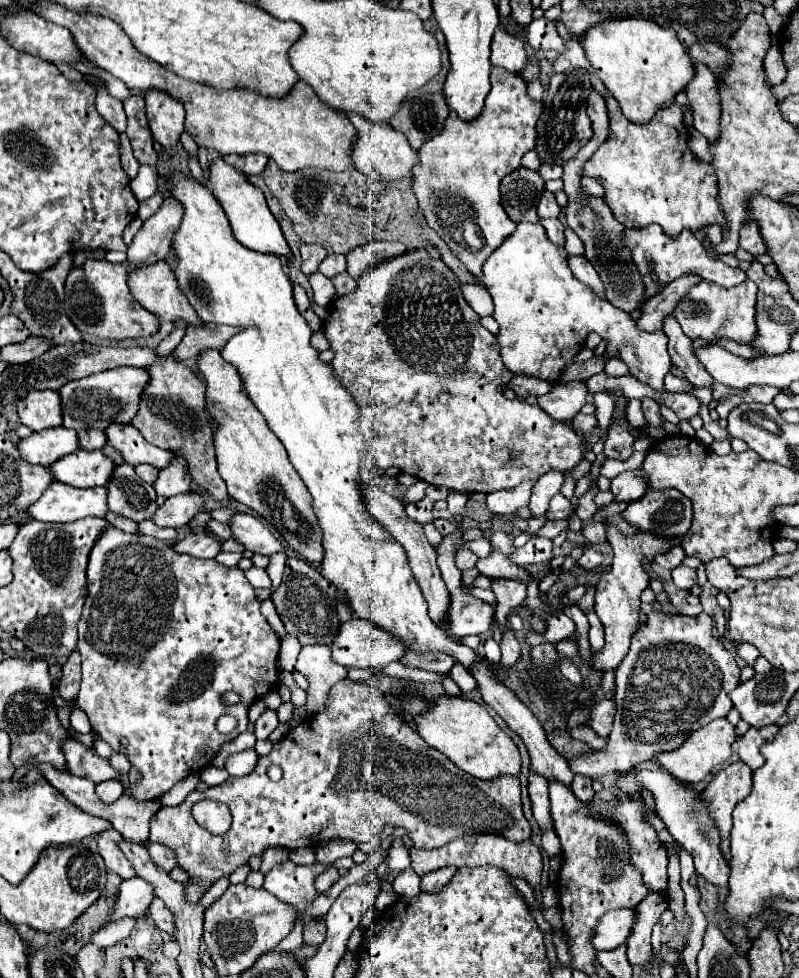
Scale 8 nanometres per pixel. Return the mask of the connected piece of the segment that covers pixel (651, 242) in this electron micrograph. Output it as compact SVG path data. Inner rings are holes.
M650 224L642 230L626 230L624 240L626 240L626 246L632 250L632 260L638 264L638 270L642 270L642 276L646 280L646 296L648 298L654 296L656 292L660 292L658 284L666 286L666 282L674 280L676 276L682 276L682 272L700 272L700 276L704 280L716 282L718 286L726 286L726 288L738 284L738 282L744 282L748 278L746 272L742 272L740 268L730 268L722 260L712 258L704 250L698 236L690 230L684 230L678 240L670 240L670 236L666 236L664 230L658 228L658 224ZM652 272L656 272L658 282L652 280Z

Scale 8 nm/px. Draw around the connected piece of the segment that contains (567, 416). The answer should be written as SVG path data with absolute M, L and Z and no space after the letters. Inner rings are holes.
M554 384L546 396L538 396L538 406L558 422L572 422L572 418L586 404L586 386L578 384Z

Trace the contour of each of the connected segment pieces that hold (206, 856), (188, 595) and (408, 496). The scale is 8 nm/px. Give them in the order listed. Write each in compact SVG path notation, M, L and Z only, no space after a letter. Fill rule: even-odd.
M344 678L344 680L336 682L336 684L330 688L328 698L326 698L326 704L324 704L324 710L320 710L318 714L310 716L308 720L304 720L302 724L298 724L296 728L292 728L282 740L274 742L272 752L270 752L268 756L260 756L256 768L254 768L250 774L240 776L240 778L230 776L224 784L214 786L214 788L208 788L206 792L194 790L194 792L192 792L182 804L178 804L178 806L162 806L162 808L156 812L156 816L152 818L152 822L150 822L150 830L152 830L152 832L150 832L150 842L162 842L162 844L166 844L168 848L172 848L172 850L176 852L176 856L178 856L178 866L184 868L184 870L190 874L190 882L186 884L186 900L188 900L188 902L198 902L198 898L202 898L202 894L204 894L218 878L230 876L238 866L246 864L246 862L248 862L252 856L256 856L256 854L260 856L268 846L284 846L284 848L292 850L292 848L316 846L316 844L320 844L320 842L334 840L334 838L344 838L344 840L352 840L352 842L360 844L360 842L368 842L368 840L380 836L380 832L384 830L386 824L394 824L394 826L406 828L408 834L410 834L410 838L412 838L412 842L414 842L414 846L416 846L416 848L426 848L426 850L428 850L428 848L440 848L440 846L452 842L454 838L466 836L466 834L500 834L500 836L504 836L504 838L508 838L508 840L514 840L514 842L522 842L522 840L530 838L530 824L528 824L528 820L526 820L524 814L522 814L520 782L518 782L516 776L498 776L498 778L494 778L494 780L478 780L478 778L466 774L466 772L460 770L456 764L452 764L442 752L438 752L436 748L430 748L430 746L422 740L422 736L418 736L418 732L412 730L412 728L406 724L404 718L400 718L398 708L392 706L392 702L386 698L384 692L380 692L378 688L368 686L368 684L364 684L364 682L354 682L354 680L350 680L350 678ZM412 760L418 762L418 774L416 774L416 776L412 776L412 774L414 774L414 772L412 772ZM270 764L278 764L278 766L284 770L284 776L282 776L280 782L272 782L272 780L266 776L266 770L268 770ZM204 798L212 798L212 800L224 802L224 804L230 808L230 812L232 812L232 826L230 826L230 830L228 830L226 834L214 836L214 834L210 834L208 830L204 830L204 828L200 828L200 826L196 824L196 820L194 820L194 816L192 816L192 806L194 806L198 800L204 800Z
M106 526L102 534L98 536L94 548L90 550L88 560L88 598L82 610L82 618L78 622L78 650L82 654L82 686L78 694L78 708L86 712L92 730L100 734L102 740L106 740L114 752L124 752L138 770L142 770L144 778L138 784L130 784L132 794L136 800L156 800L164 792L168 792L176 782L190 776L192 772L198 772L202 768L208 768L214 760L218 748L234 738L236 734L244 732L248 728L248 706L254 700L260 700L268 690L278 688L278 650L280 650L280 638L270 628L266 618L260 614L260 600L254 594L252 584L246 580L244 572L234 566L226 568L218 564L216 560L200 560L188 554L178 554L172 546L166 542L160 542L152 536L140 536L140 534L126 534L114 526ZM238 690L240 702L238 704L224 704L222 694ZM222 714L232 714L238 720L236 730L230 734L220 734L216 730L216 720ZM120 738L128 740L128 748L122 750Z
M418 479L417 483L409 487L404 493L403 503L412 503L420 501L426 492L426 488L429 486L427 482Z

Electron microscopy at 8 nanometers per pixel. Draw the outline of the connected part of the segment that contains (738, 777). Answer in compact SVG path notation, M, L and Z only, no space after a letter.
M730 764L718 770L712 782L702 791L702 798L710 804L709 816L716 820L722 830L722 854L730 858L730 828L732 828L732 810L738 800L744 800L752 790L752 770L742 764Z

